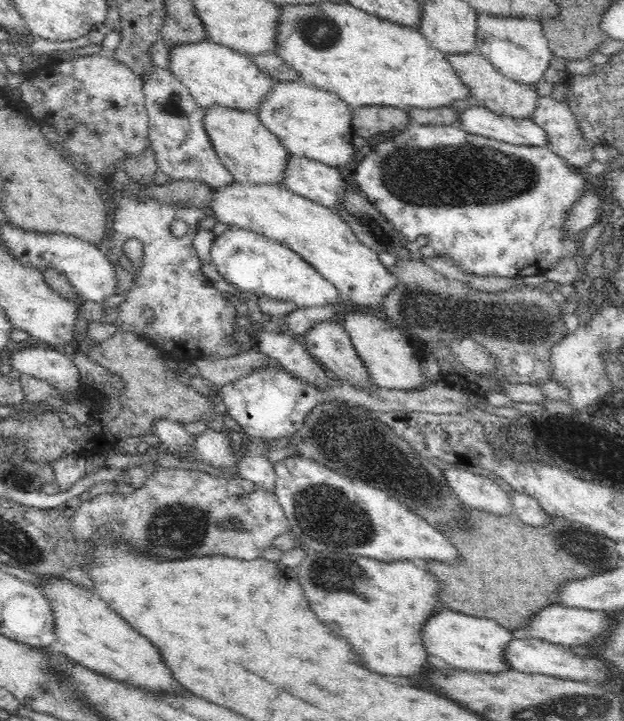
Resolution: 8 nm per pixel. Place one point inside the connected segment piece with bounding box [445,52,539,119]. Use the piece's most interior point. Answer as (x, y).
(499, 94)

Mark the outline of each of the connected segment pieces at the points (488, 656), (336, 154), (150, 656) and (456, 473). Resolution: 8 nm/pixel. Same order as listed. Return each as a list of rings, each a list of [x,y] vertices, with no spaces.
[[[442,607],[436,609],[426,619],[421,630],[421,641],[434,661],[452,665],[465,671],[497,673],[509,668],[508,660],[503,659],[507,642],[514,640],[510,630],[500,626],[495,620],[478,618]]]
[[[302,79],[279,81],[270,87],[259,106],[257,117],[279,138],[290,155],[308,157],[334,167],[352,161],[351,107],[329,90],[308,85]]]
[[[46,576],[47,581],[40,586],[50,603],[55,624],[55,637],[57,645],[55,649],[66,655],[73,663],[84,666],[98,674],[102,674],[115,681],[140,687],[154,692],[182,692],[182,686],[172,678],[168,666],[162,662],[162,656],[158,650],[150,644],[148,638],[142,638],[139,632],[134,630],[115,610],[112,610],[106,602],[92,589],[76,585],[74,582],[54,576]]]
[[[462,468],[443,470],[443,475],[447,485],[454,491],[454,494],[456,494],[466,507],[477,508],[502,516],[508,516],[508,513],[515,513],[511,500],[507,495],[507,486],[501,482],[494,481],[484,475],[464,471]]]

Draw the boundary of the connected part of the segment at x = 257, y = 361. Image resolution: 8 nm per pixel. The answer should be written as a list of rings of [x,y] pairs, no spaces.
[[[250,349],[220,360],[208,360],[207,358],[196,358],[192,364],[197,367],[202,379],[212,382],[215,390],[225,387],[226,384],[235,382],[246,377],[250,372],[267,366],[268,368],[283,368],[277,359]]]

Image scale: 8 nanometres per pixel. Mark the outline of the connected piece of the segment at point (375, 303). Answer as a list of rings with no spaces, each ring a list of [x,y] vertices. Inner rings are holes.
[[[232,182],[231,185],[219,186],[214,188],[211,194],[209,208],[218,222],[242,230],[253,230],[299,254],[316,269],[318,274],[339,290],[340,302],[344,305],[382,314],[381,304],[384,302],[386,293],[398,284],[398,279],[380,263],[378,252],[364,246],[337,212],[327,206],[312,202],[309,198],[294,194],[292,190],[281,185]]]

